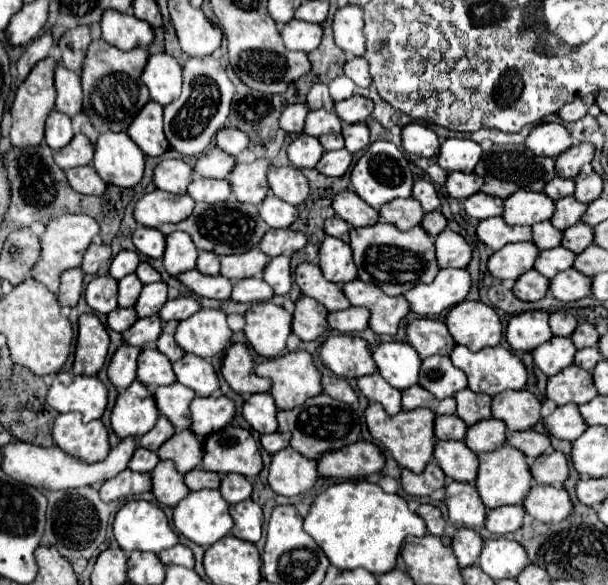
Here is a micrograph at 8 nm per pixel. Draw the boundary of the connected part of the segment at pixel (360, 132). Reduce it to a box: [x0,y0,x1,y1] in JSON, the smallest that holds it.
[343,122,369,154]

